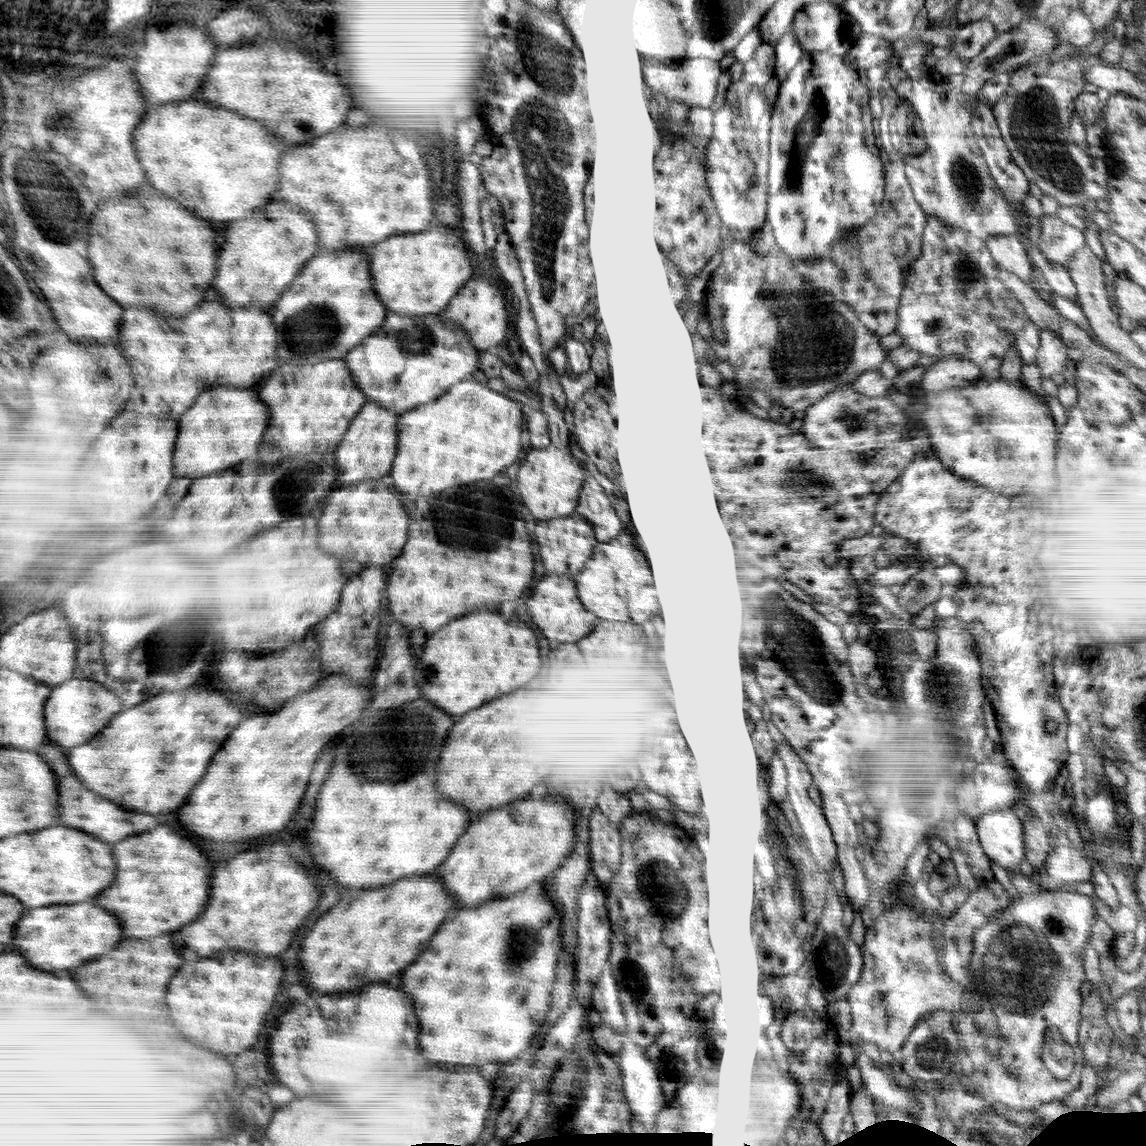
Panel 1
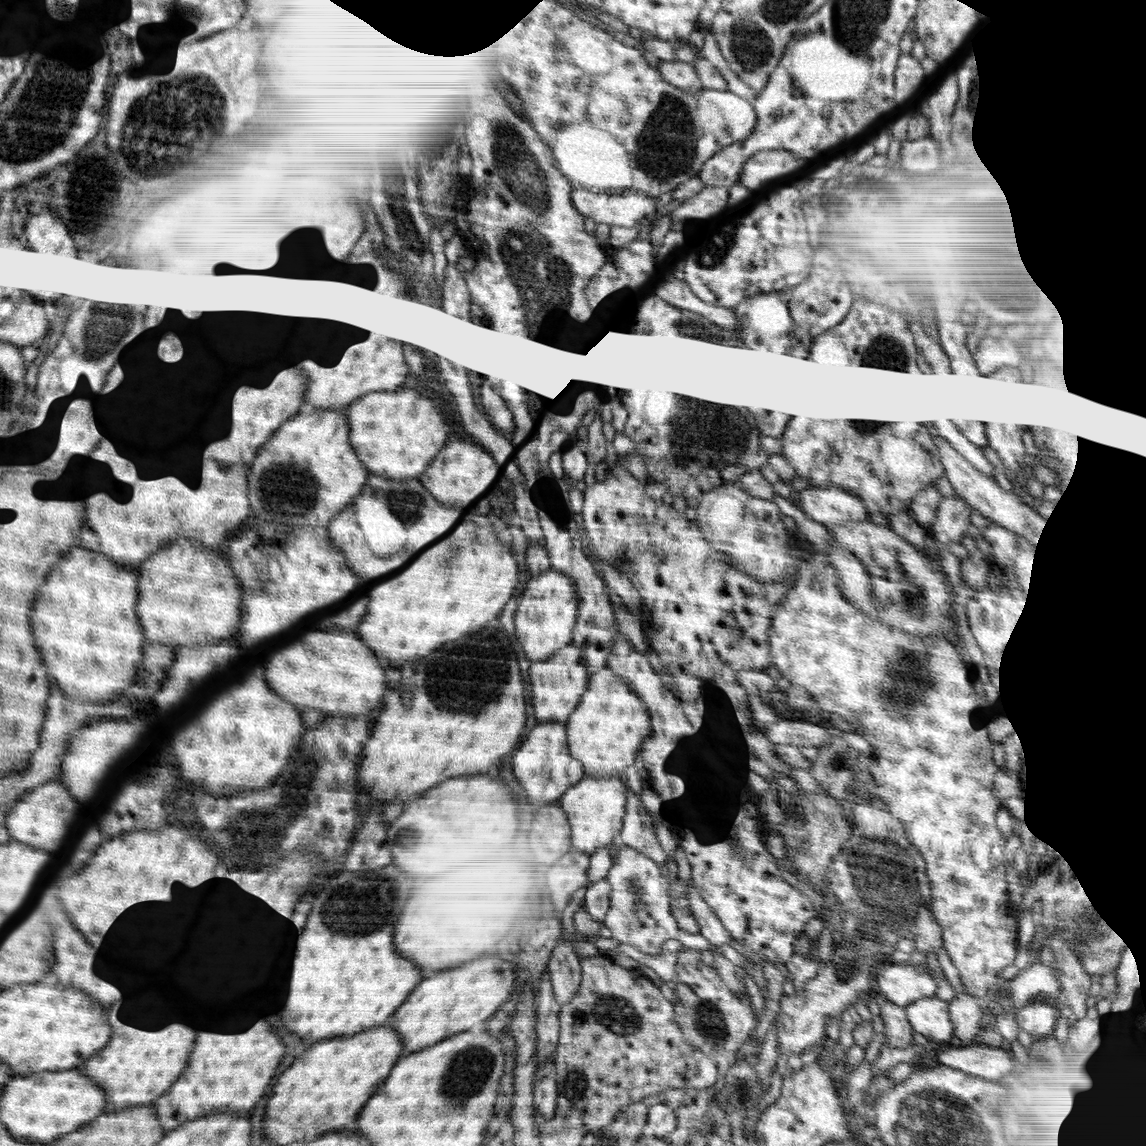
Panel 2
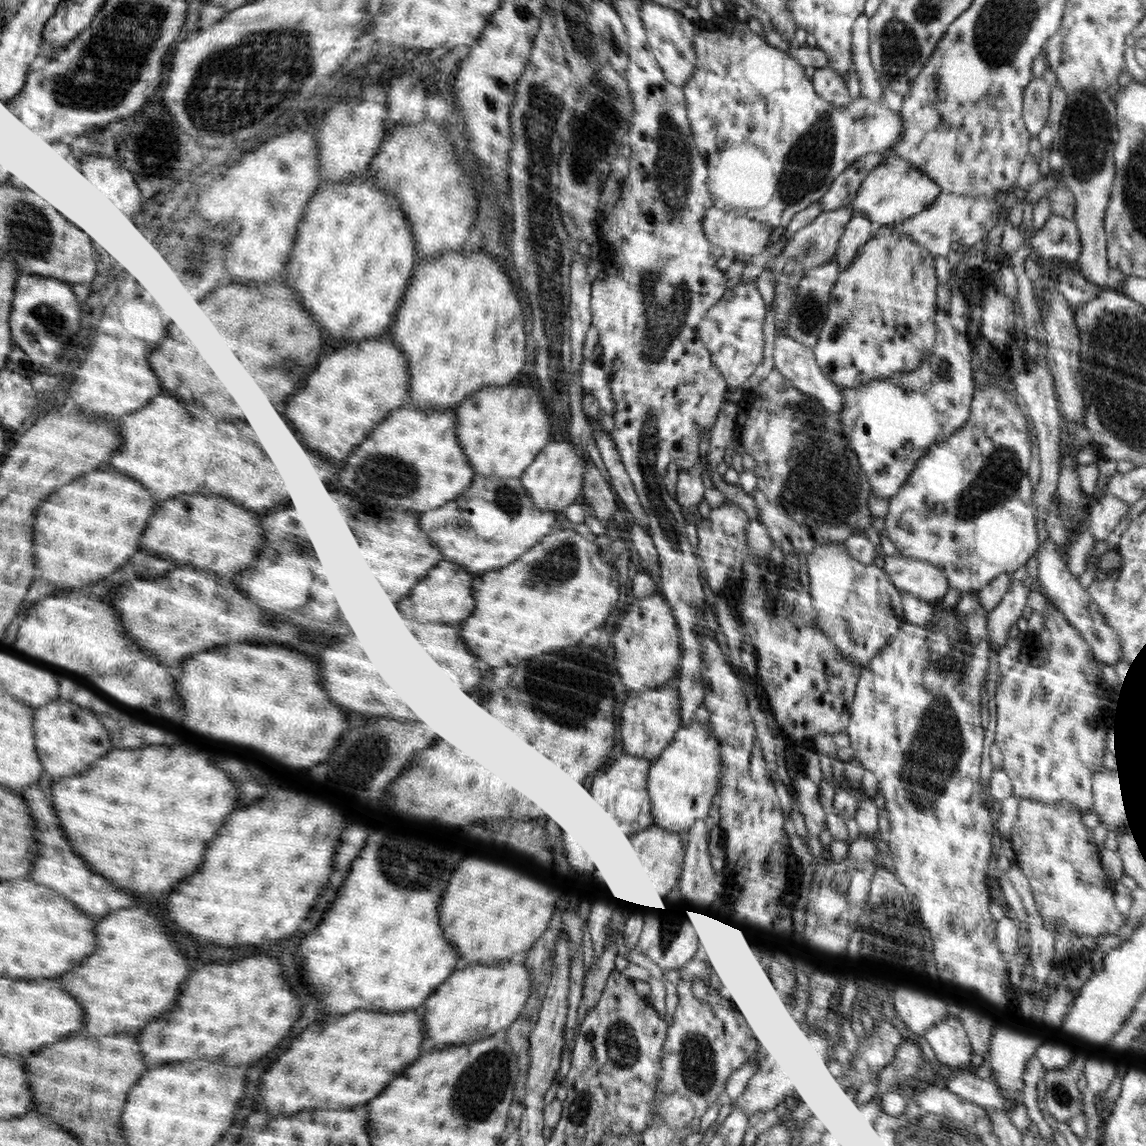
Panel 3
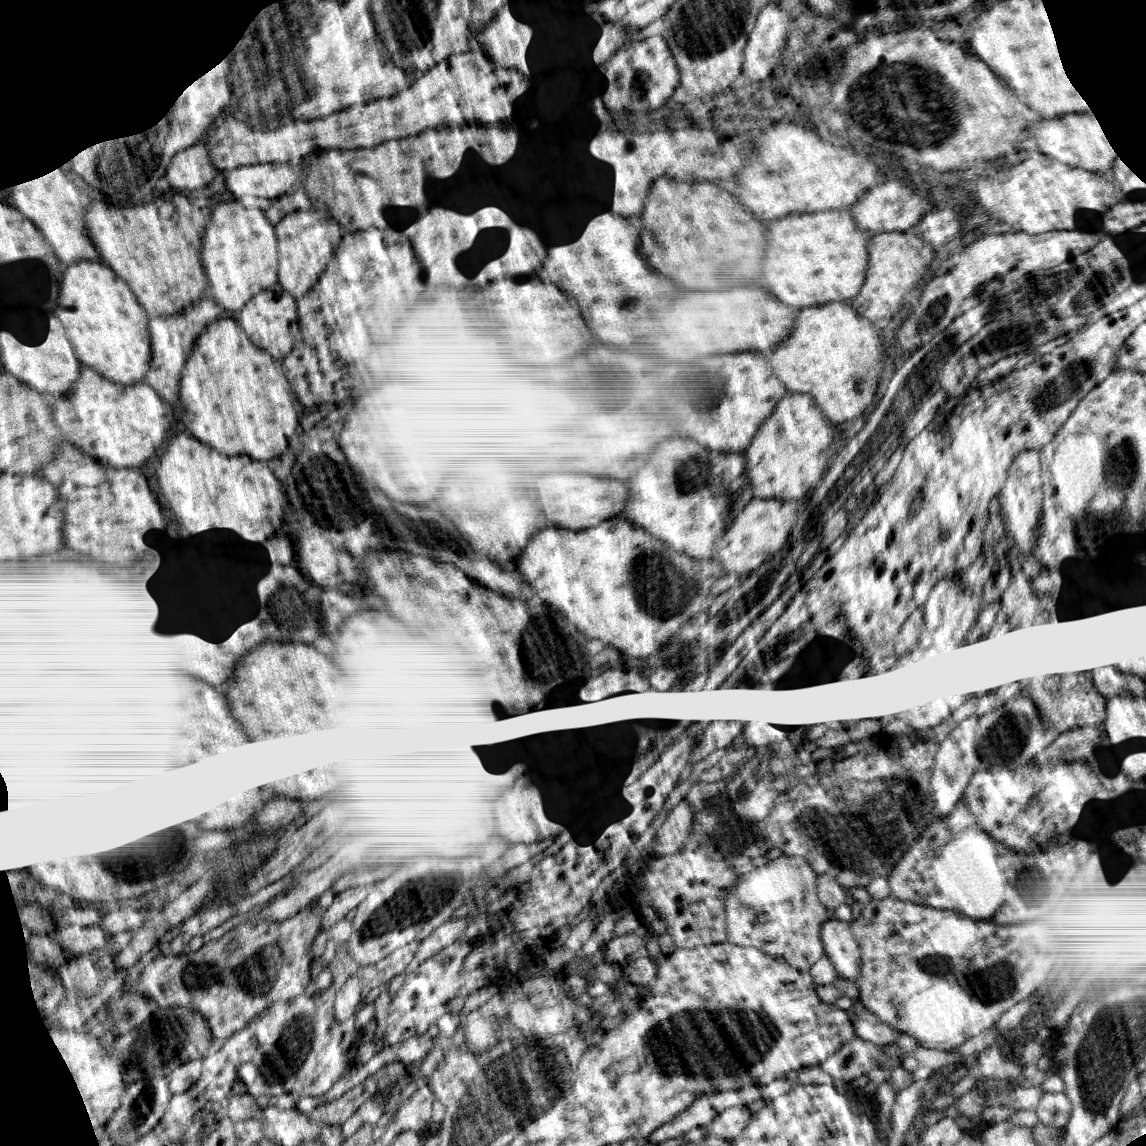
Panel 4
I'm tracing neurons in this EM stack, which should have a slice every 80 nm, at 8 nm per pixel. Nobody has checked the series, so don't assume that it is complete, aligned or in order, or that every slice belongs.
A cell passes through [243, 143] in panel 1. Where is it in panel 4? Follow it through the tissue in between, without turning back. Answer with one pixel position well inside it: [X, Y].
[813, 262]

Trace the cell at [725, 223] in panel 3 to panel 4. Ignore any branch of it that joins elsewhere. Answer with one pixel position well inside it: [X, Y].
[1021, 495]

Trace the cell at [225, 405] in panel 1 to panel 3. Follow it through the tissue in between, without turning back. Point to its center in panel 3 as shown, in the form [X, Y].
[212, 534]

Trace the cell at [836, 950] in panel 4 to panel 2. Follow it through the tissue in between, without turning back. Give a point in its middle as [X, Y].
[823, 505]

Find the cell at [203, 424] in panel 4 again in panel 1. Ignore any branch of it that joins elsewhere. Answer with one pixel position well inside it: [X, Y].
[146, 758]

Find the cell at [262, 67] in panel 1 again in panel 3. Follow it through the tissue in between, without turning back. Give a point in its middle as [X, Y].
[418, 162]

